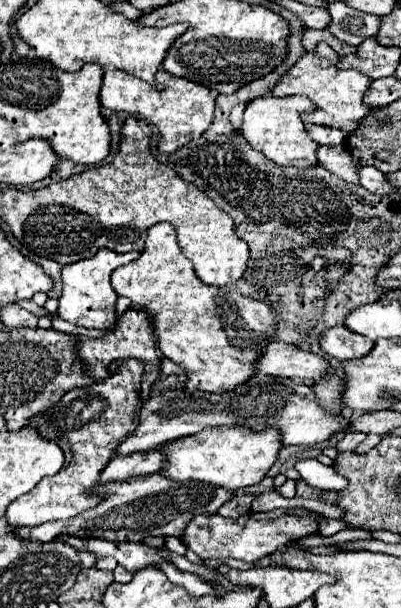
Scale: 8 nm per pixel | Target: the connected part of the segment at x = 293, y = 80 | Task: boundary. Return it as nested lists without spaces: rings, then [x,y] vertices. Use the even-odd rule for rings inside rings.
[[[321,43],[315,53],[303,55],[301,61],[289,69],[271,93],[275,97],[305,95],[319,107],[319,111],[315,111],[311,115],[303,115],[305,123],[327,125],[327,127],[335,127],[345,133],[351,133],[361,125],[361,121],[365,117],[375,113],[373,107],[367,107],[363,103],[363,95],[367,93],[371,79],[367,75],[361,75],[359,71],[343,71],[337,67],[337,63],[339,63],[339,55],[335,51],[331,51],[331,47]]]

